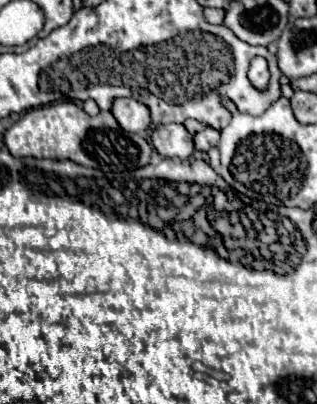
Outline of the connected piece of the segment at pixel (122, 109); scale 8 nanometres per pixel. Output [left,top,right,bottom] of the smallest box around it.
[110,97,150,135]

